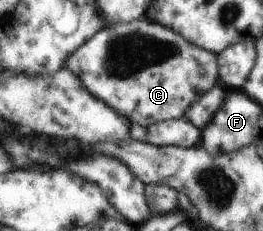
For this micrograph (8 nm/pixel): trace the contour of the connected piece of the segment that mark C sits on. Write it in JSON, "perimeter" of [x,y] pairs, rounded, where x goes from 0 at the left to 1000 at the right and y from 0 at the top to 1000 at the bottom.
{"perimeter":[[[555,74],[487,100],[441,100],[376,134],[266,238],[251,290],[266,290],[274,316],[297,325],[327,394],[361,424],[411,463],[430,463],[433,481],[471,498],[498,537],[517,532],[555,554],[631,519],[684,515],[719,455],[833,359],[825,234],[707,177],[681,143],[563,91]]]}

